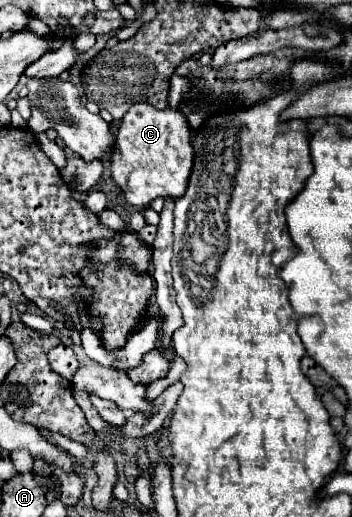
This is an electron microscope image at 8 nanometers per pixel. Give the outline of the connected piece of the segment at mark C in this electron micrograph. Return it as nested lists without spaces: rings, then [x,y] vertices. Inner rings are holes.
[[[148,102],[130,106],[116,132],[114,152],[110,158],[112,180],[120,186],[128,204],[144,208],[154,198],[182,196],[194,160],[190,138],[190,126],[186,126],[186,118],[182,118],[178,110],[158,110]]]

